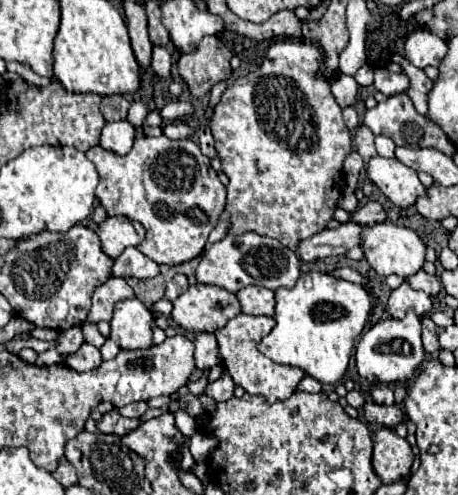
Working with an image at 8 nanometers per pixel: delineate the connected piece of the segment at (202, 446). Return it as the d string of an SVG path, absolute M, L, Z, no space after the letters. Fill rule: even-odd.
M195 433L189 441L189 451L191 451L191 455L195 457L197 463L207 463L209 453L215 447L217 447L217 439L209 437L209 435L203 435L203 433Z

